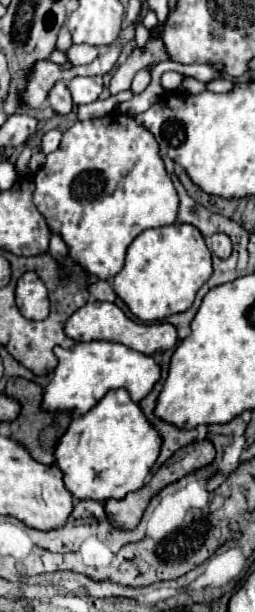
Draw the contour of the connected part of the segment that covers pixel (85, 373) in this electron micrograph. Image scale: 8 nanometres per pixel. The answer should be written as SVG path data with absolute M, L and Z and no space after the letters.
M90 341L76 343L70 349L54 347L58 365L52 373L52 381L44 389L42 407L44 411L68 411L74 417L88 413L110 389L126 389L130 399L138 403L144 399L154 383L160 379L160 365L134 349L110 341Z

